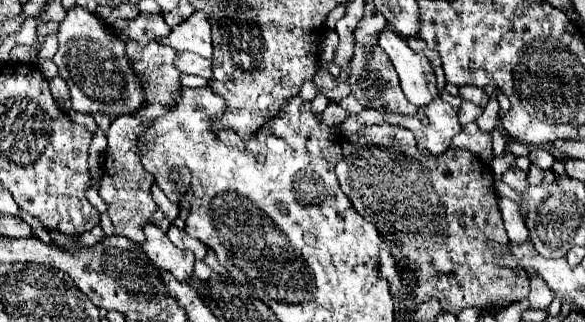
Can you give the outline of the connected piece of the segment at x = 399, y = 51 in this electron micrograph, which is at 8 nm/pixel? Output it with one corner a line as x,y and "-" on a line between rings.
390,29
382,31
378,45
390,57
390,61
400,77
402,91
404,91
406,99
410,99
410,103
414,103
416,107
422,107
438,95
434,71
430,67
430,61
424,55
416,55
408,47
408,43

